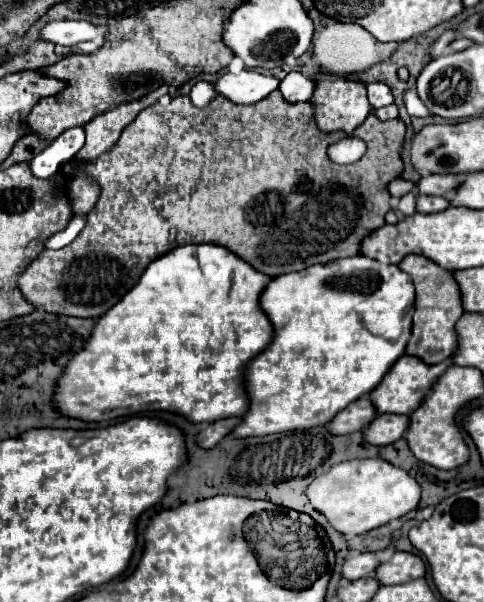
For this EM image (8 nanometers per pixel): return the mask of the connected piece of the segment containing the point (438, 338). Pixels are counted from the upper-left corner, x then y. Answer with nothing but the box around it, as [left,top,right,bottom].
[398,254,464,364]

